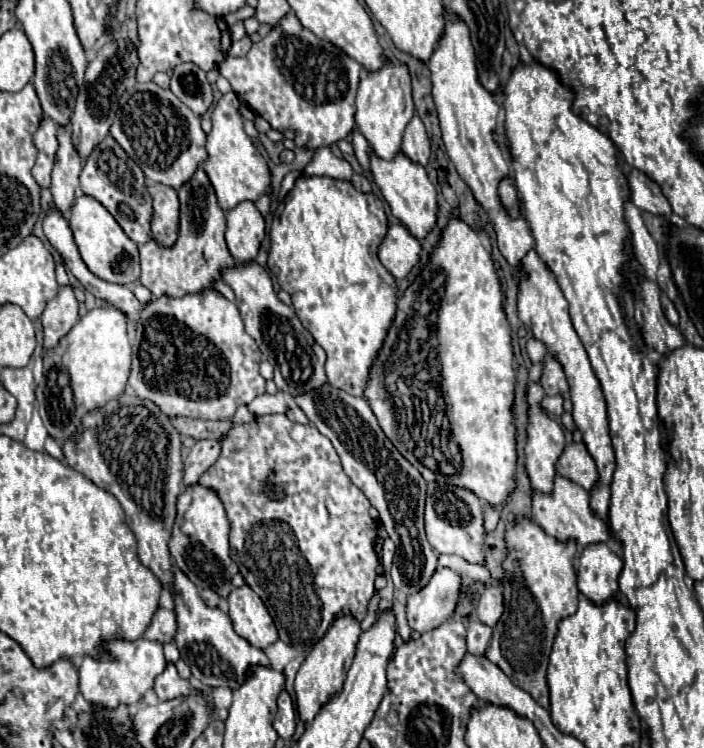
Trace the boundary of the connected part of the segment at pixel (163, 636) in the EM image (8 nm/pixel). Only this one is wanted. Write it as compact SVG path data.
M159 606L157 612L151 618L151 624L147 626L147 630L143 632L143 638L147 640L157 640L157 642L173 642L173 636L177 632L177 620L175 620L175 612Z

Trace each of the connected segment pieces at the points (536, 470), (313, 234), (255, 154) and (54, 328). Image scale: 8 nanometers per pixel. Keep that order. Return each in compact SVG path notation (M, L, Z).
M527 382L525 388L525 400L529 404L527 410L527 444L525 444L525 468L531 480L531 486L537 488L539 492L549 492L553 486L553 478L555 478L555 462L559 458L559 454L565 448L565 434L561 430L561 426L549 418L545 414L545 410L541 408L541 398L545 396L543 388L539 382Z
M301 174L295 186L277 206L271 224L269 270L277 274L281 290L293 298L293 308L301 324L313 334L315 342L327 352L327 380L353 396L363 396L369 366L383 344L387 328L397 310L397 286L393 276L377 258L377 248L387 232L387 218L383 204L375 194L357 192L349 180L335 180L329 176Z
M227 92L221 96L221 100L213 106L211 114L211 132L207 134L207 160L203 160L203 170L207 172L219 206L227 212L235 208L243 200L255 202L261 194L271 194L271 174L267 168L265 158L261 158L259 150L253 146L251 138L245 134L243 128L243 116L239 114L241 100L235 92Z
M63 286L59 288L59 294L47 302L45 312L41 314L45 350L53 348L59 342L59 338L73 328L77 320L79 320L79 304L75 300L73 288Z

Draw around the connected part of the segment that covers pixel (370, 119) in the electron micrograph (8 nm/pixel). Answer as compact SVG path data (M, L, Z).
M387 58L387 64L379 72L363 72L357 90L357 128L371 144L373 152L379 158L393 158L401 150L403 130L413 116L413 98L411 98L411 76L409 68L401 62Z

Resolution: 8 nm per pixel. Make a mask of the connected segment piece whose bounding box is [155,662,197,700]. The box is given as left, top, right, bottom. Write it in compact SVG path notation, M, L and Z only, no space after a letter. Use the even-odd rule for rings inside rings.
M167 662L165 670L155 678L155 692L159 700L171 700L177 696L187 696L187 694L195 694L197 690L191 688L189 680L179 678L175 664Z

